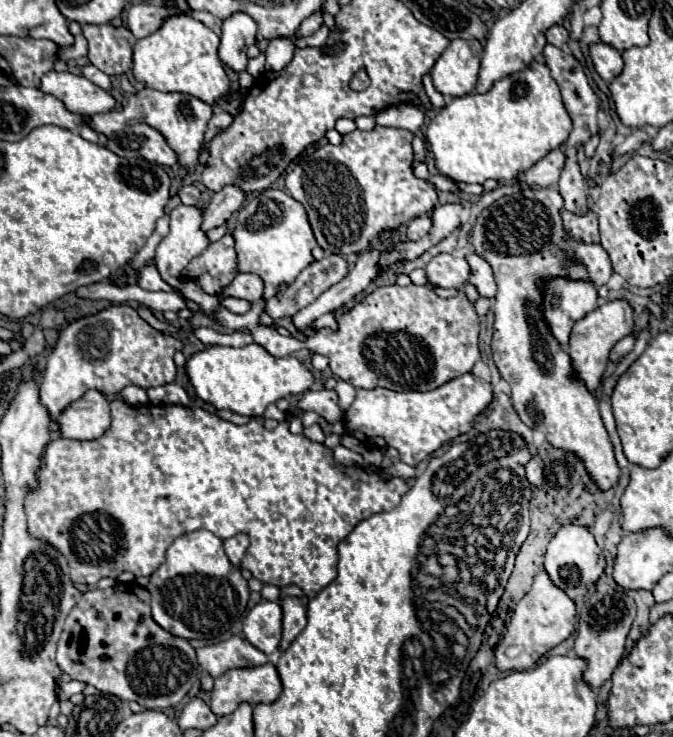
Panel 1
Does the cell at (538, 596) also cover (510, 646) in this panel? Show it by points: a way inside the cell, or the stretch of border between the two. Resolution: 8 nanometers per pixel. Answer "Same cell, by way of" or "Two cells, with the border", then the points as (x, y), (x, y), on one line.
Same cell, by way of (527, 629)

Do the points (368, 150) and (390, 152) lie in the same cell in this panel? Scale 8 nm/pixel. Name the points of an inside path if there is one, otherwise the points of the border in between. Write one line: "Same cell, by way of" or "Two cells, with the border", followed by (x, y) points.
Same cell, by way of (379, 146)

